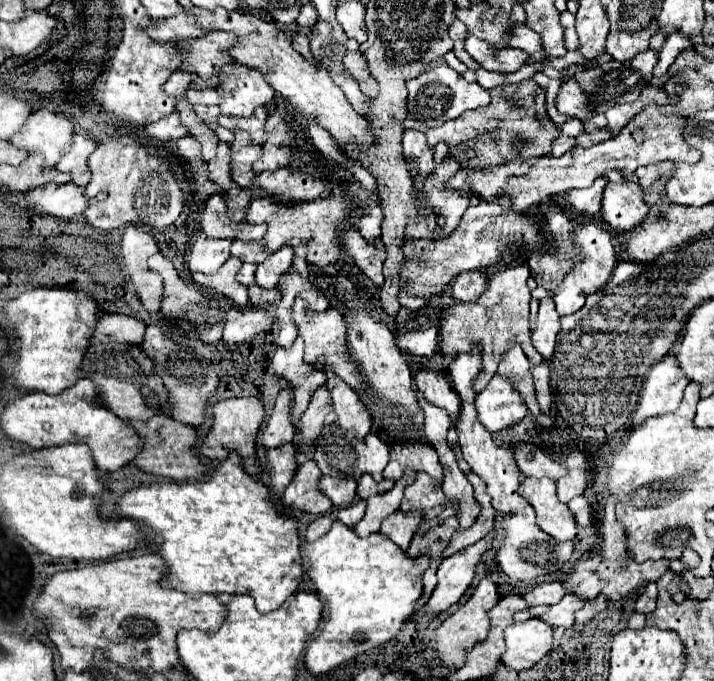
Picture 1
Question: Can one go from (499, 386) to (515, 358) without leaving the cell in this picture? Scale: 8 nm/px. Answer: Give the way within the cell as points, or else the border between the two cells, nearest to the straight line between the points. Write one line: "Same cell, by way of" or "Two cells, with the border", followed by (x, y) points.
Two cells, with the border (497, 374), (509, 379), (514, 389), (517, 389), (518, 393), (522, 394), (522, 397), (526, 400), (530, 415)

